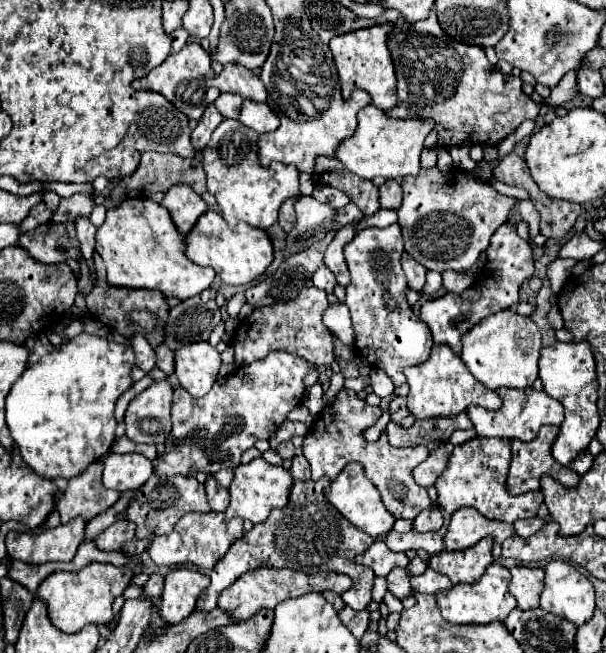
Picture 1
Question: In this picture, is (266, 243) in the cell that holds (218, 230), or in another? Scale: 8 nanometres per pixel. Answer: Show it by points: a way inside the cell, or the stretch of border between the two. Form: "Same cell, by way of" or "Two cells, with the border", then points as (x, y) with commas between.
Same cell, by way of (226, 230), (257, 246)

